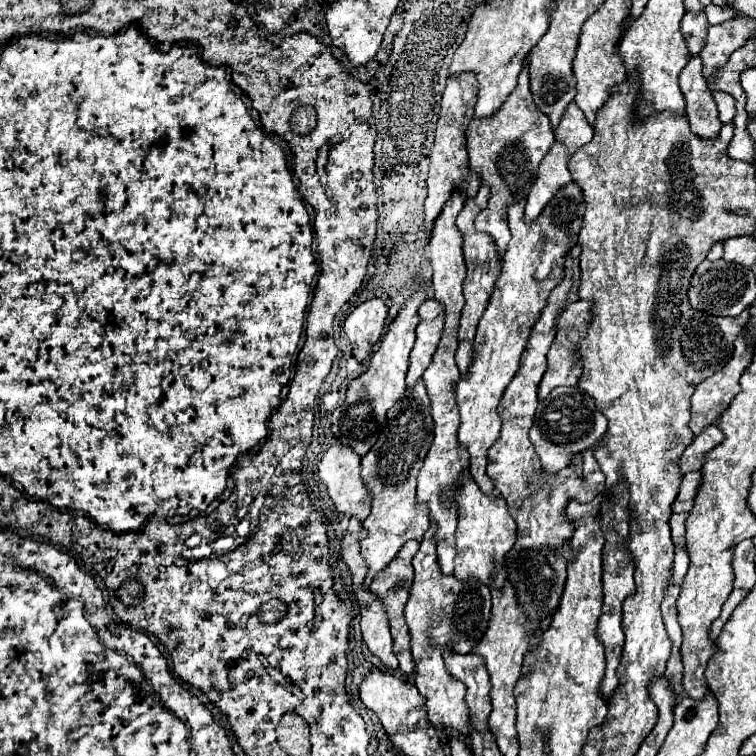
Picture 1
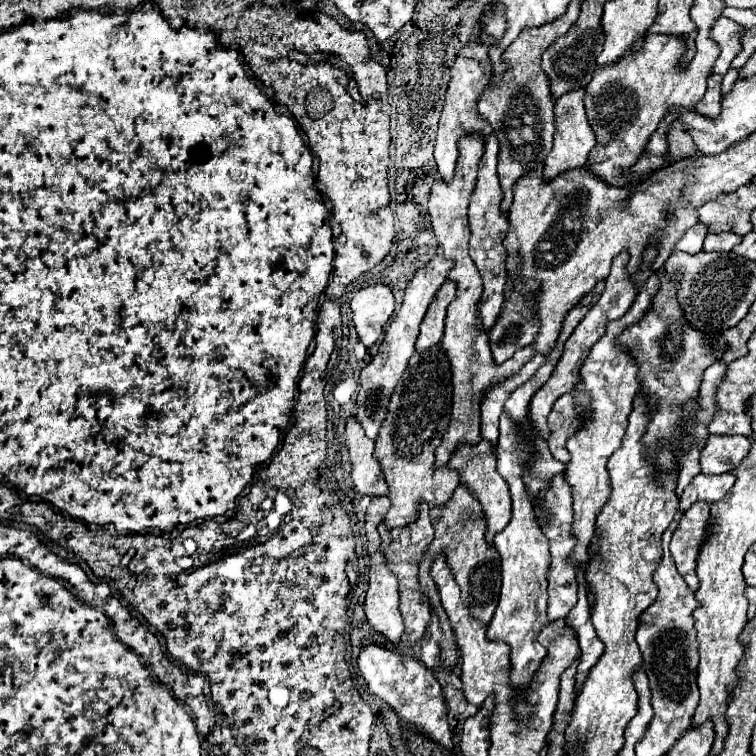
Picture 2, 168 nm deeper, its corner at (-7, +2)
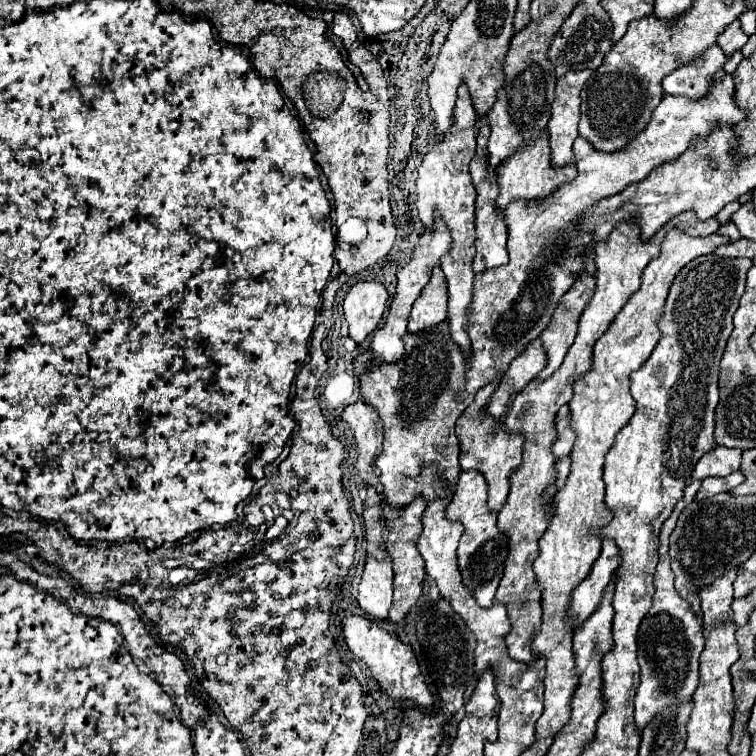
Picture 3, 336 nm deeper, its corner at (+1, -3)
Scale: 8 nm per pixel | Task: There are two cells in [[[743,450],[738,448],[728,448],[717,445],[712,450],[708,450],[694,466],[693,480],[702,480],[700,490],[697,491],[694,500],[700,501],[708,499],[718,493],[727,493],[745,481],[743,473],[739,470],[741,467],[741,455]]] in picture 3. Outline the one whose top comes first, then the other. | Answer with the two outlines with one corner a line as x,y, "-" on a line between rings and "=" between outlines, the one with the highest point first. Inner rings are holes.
717,445
708,450
694,466
693,480
704,480
707,477
727,477
741,467
743,450
=
740,470
727,475
727,477
707,477
702,480
700,490
697,491
694,500
700,501
718,495
718,493
727,493
739,487
744,481
745,477

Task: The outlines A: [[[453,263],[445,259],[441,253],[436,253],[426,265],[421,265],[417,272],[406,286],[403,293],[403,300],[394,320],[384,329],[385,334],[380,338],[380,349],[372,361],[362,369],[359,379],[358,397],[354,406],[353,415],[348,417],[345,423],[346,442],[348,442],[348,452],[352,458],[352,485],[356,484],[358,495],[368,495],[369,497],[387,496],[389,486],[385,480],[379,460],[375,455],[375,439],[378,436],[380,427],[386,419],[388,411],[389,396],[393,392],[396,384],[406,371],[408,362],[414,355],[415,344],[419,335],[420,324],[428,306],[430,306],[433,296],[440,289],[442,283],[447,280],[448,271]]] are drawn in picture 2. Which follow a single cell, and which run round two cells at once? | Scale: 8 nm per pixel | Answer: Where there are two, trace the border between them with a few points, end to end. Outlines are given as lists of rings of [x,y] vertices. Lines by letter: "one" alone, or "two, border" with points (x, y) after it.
A: two, border (354, 414), (364, 433), (374, 440)

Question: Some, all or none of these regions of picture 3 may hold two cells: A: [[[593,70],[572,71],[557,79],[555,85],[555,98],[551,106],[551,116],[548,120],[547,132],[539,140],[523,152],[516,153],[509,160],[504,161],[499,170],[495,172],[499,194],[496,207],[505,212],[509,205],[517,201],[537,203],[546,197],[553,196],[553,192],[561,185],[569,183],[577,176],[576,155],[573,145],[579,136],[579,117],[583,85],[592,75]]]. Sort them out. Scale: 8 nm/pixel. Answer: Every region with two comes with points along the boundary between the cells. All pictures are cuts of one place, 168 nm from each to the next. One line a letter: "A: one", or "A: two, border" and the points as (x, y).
A: two, border (548, 132), (548, 151), (550, 153), (548, 162), (553, 167), (574, 165)

